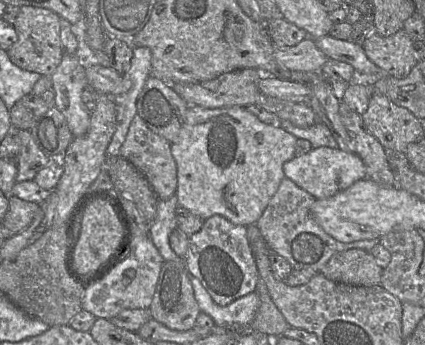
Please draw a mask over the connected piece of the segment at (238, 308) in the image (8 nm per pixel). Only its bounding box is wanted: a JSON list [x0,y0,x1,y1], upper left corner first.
[189,272,259,328]

